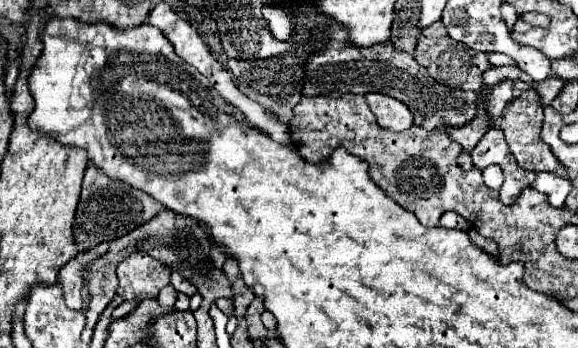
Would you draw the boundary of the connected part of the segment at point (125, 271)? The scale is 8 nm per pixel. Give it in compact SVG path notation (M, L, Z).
M131 254L116 269L119 286L117 293L124 300L155 298L159 290L171 282L171 268L147 254Z

